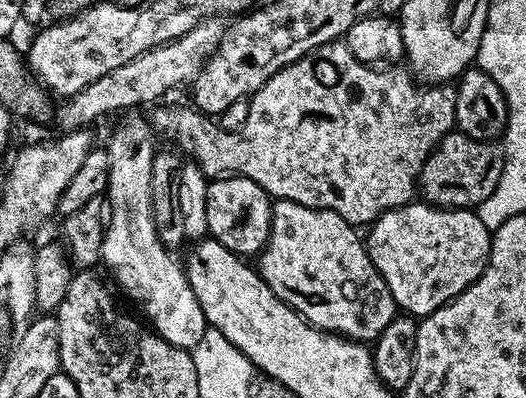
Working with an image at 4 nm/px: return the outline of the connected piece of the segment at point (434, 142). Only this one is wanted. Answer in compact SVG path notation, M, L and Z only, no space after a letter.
M338 40L330 42L328 46L321 46L318 50L311 51L311 53L305 55L299 61L293 62L290 66L285 66L275 76L271 76L271 80L267 80L267 84L259 87L249 98L249 115L239 133L236 130L223 129L210 115L201 113L192 105L189 105L190 107L154 105L152 107L152 110L154 109L153 114L151 113L151 125L160 137L162 134L163 137L178 142L178 144L173 144L180 147L186 155L189 153L193 157L190 159L210 180L238 174L247 180L255 180L255 184L259 184L259 188L263 188L269 193L270 199L282 198L283 200L291 200L295 204L310 206L316 210L330 210L339 216L343 216L343 220L353 223L354 227L361 228L361 225L364 227L366 224L376 222L379 215L385 213L386 210L407 206L414 201L419 190L421 169L427 160L427 156L447 137L455 126L455 96L457 91L452 85L419 84L418 79L408 69L397 69L401 68L378 68L376 65L355 60L355 56L351 56L351 52L346 48L344 41Z

